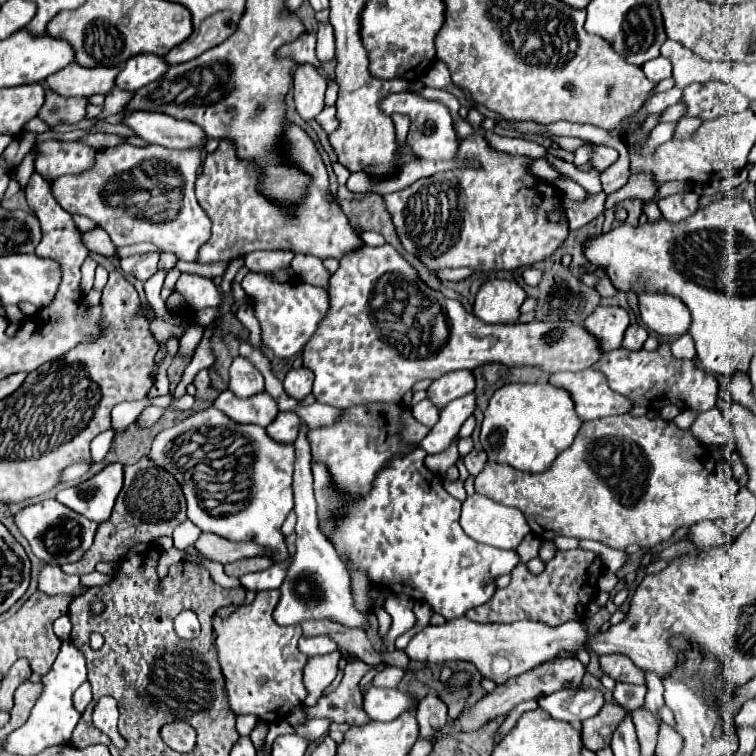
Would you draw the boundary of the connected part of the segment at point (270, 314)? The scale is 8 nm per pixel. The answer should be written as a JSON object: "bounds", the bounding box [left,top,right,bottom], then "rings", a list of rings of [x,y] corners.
{"bounds":[241,272,329,358],"rings":[[[249,272],[243,278],[241,288],[247,290],[247,296],[253,296],[257,300],[255,316],[261,322],[261,330],[263,330],[261,338],[279,358],[297,356],[303,350],[303,346],[309,342],[309,338],[317,330],[317,324],[323,320],[323,316],[329,310],[327,292],[323,288],[305,284],[301,280],[297,280],[297,284],[293,280],[285,284],[277,284],[263,272]]]}

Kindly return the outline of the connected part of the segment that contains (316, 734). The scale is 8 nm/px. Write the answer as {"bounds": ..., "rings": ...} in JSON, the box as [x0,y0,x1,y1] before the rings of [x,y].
{"bounds":[295,718,331,738],"rings":[[[321,718],[321,720],[309,720],[305,726],[297,726],[295,732],[299,736],[305,734],[309,738],[321,738],[329,730],[329,726],[331,726],[331,720],[325,720],[325,718]]]}

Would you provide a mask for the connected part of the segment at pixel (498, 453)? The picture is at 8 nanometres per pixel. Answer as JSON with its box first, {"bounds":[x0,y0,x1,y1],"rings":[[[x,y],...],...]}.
{"bounds":[479,382,581,474],"rings":[[[549,382],[505,384],[489,400],[479,440],[491,462],[505,462],[517,470],[537,474],[545,472],[557,454],[571,446],[581,424],[567,390]]]}

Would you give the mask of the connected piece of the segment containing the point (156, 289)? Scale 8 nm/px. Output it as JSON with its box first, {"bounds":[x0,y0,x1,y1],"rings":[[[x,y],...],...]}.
{"bounds":[145,270,179,320],"rings":[[[159,270],[155,276],[151,276],[147,282],[145,282],[145,298],[147,298],[147,304],[159,314],[159,316],[163,316],[163,318],[167,318],[167,320],[179,320],[179,318],[175,318],[175,316],[171,316],[169,312],[167,312],[167,306],[165,306],[165,302],[161,300],[161,288],[163,288],[163,280],[165,280],[165,272],[163,270]]]}

